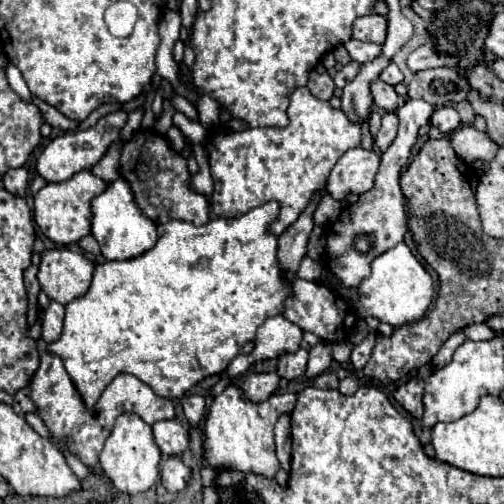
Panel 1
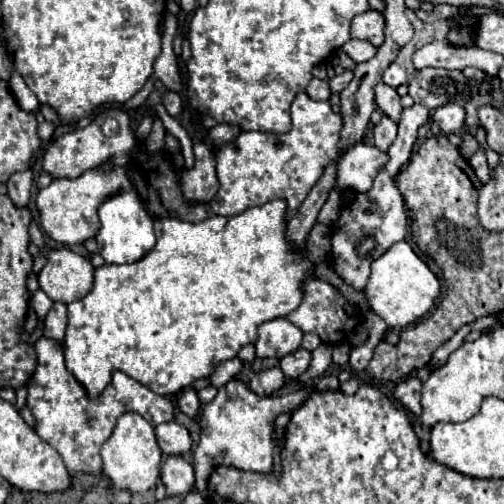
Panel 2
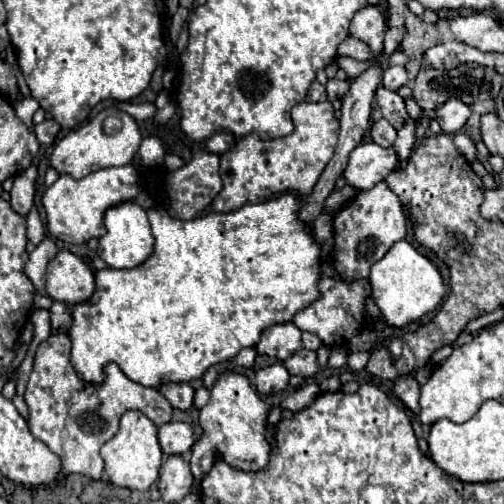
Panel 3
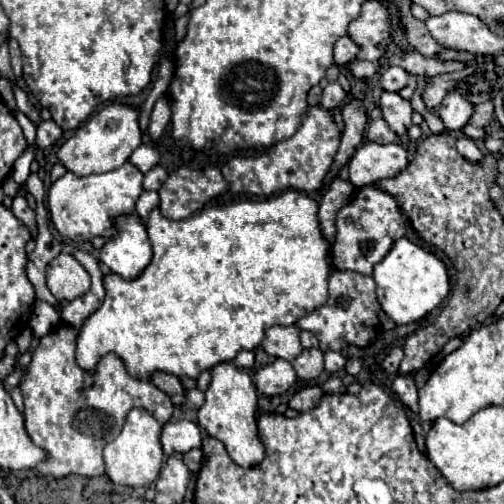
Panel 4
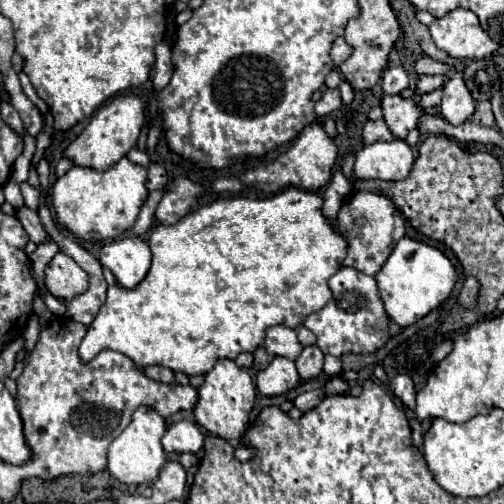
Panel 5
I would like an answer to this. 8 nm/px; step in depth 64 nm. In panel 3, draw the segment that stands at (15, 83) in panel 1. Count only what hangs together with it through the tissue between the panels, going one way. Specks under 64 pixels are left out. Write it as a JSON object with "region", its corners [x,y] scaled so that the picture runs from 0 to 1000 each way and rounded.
{"region":[[[48,190],[48,198],[36,198],[28,218],[32,218],[32,230],[56,250],[56,258],[63,262],[67,258],[67,242],[63,242],[63,226],[75,218],[75,202],[63,194],[63,190]]]}

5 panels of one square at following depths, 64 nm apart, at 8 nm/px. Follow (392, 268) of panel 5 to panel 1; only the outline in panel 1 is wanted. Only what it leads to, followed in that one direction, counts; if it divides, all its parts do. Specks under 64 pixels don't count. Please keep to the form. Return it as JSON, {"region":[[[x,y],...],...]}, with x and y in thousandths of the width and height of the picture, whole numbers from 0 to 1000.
{"region":[[[794,480],[738,520],[738,544],[710,567],[710,579],[714,595],[706,599],[706,615],[718,631],[742,627],[754,639],[790,651],[833,635],[845,623],[861,587],[861,556],[829,520],[829,512],[813,500],[813,492]]]}

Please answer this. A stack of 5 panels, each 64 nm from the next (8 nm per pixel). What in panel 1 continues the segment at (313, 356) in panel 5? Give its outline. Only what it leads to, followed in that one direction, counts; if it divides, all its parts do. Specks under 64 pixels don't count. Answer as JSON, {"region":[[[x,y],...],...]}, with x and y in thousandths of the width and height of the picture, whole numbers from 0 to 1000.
{"region":[[[595,690],[579,702],[563,702],[552,714],[552,742],[567,754],[591,750],[607,738],[607,718],[611,718],[611,698],[603,690]]]}

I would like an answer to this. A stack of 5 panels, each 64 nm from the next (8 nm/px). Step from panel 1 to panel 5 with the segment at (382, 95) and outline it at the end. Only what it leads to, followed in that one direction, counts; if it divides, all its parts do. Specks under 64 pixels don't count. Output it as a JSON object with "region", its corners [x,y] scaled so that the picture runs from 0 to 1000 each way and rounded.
{"region":[[[762,190],[758,194],[762,242],[778,258],[782,274],[802,278],[817,254],[829,250],[837,218],[821,206],[821,198],[806,198],[798,190]]]}

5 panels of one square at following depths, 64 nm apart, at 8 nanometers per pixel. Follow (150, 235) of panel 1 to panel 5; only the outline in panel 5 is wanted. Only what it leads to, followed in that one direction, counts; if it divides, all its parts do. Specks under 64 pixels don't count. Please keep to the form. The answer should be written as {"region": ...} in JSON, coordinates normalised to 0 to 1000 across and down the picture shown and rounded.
{"region":[[[274,468],[226,476],[206,484],[198,496],[198,524],[218,532],[230,560],[254,575],[270,571],[286,556],[298,536],[298,516],[298,492]]]}

